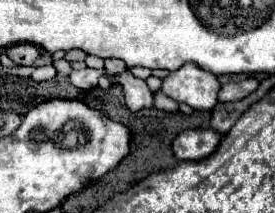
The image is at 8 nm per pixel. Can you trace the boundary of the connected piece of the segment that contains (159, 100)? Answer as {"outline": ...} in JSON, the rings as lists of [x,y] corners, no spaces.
{"outline":[[[158,91],[157,93],[154,94],[154,107],[158,110],[172,113],[175,113],[177,112],[177,110],[179,110],[179,105],[178,109],[177,109],[177,103],[175,103],[174,107],[173,100],[170,97],[167,97],[161,91]]]}

